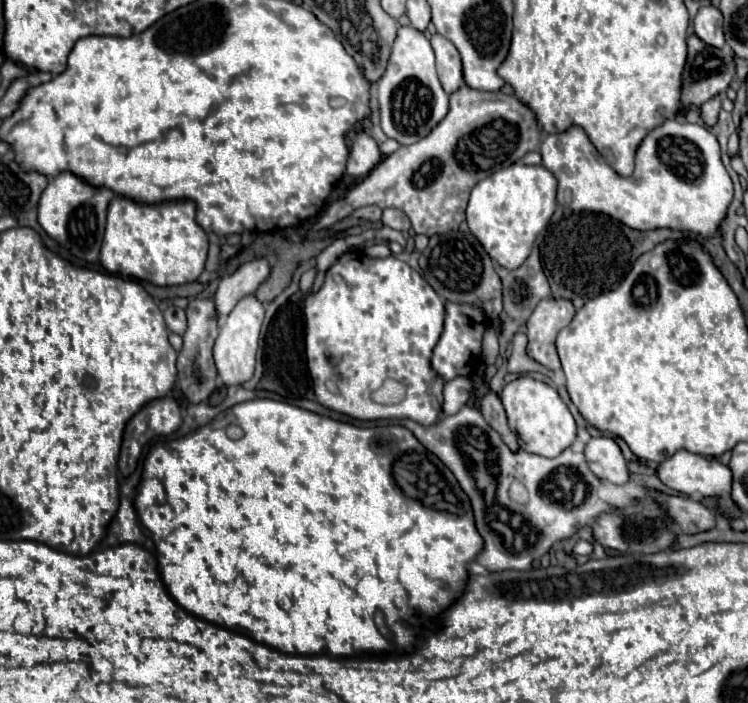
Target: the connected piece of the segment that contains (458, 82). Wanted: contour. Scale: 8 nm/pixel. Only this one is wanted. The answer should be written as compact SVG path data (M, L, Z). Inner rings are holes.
M432 34L430 42L432 42L434 54L436 54L436 70L438 70L440 84L446 94L452 94L454 90L458 90L464 84L460 54L458 54L456 46L440 34Z

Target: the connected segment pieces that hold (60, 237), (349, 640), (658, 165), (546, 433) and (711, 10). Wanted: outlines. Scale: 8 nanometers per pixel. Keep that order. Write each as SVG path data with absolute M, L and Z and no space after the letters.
M60 172L42 192L38 206L38 222L46 234L58 240L76 260L96 262L104 238L106 210L114 192L110 188L96 188L72 172Z
M254 398L220 412L206 426L198 428L188 436L156 442L144 458L142 480L136 488L134 508L138 512L140 522L152 534L158 570L162 572L162 582L168 588L170 596L190 614L222 628L230 628L232 632L242 632L242 636L250 636L254 642L278 648L280 652L308 656L358 656L412 650L418 640L418 632L412 634L408 620L418 614L424 618L424 622L430 624L462 594L462 588L466 586L468 578L466 564L478 556L484 540L474 526L470 500L456 482L454 474L430 450L426 450L410 430L404 428L396 430L396 444L400 446L396 450L402 452L402 474L396 474L396 458L386 454L384 466L382 456L374 450L376 430L378 428L362 428L350 422L332 420L328 416L320 416L316 412L292 406L288 402Z
M668 118L664 124L652 128L636 150L636 168L630 176L618 176L614 168L596 152L594 144L580 126L570 126L564 132L546 134L540 144L542 166L546 166L558 178L558 204L576 212L596 210L614 220L636 228L636 230L654 230L654 228L674 228L680 232L696 232L700 236L712 236L720 228L720 222L726 216L728 204L732 202L732 180L720 160L720 146L716 136L700 124L690 124L686 120Z
M518 376L516 380L508 382L500 394L500 400L504 404L510 428L518 434L520 448L532 454L540 454L546 458L554 458L562 454L566 448L572 446L576 440L576 422L568 410L568 406L562 402L556 388L548 386L546 382L534 380L532 376Z
M712 4L702 6L694 18L694 32L700 40L714 48L724 46L724 32L722 32L722 12Z

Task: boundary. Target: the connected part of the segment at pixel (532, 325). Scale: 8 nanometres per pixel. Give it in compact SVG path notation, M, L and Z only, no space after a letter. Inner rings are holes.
M546 298L540 300L526 324L528 334L528 354L544 364L546 368L558 372L560 360L556 352L556 334L570 324L576 310L570 300Z

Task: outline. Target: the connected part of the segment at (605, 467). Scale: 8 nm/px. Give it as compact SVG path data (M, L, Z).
M592 436L584 448L590 470L612 484L626 484L628 472L624 466L624 456L620 446L610 436Z

